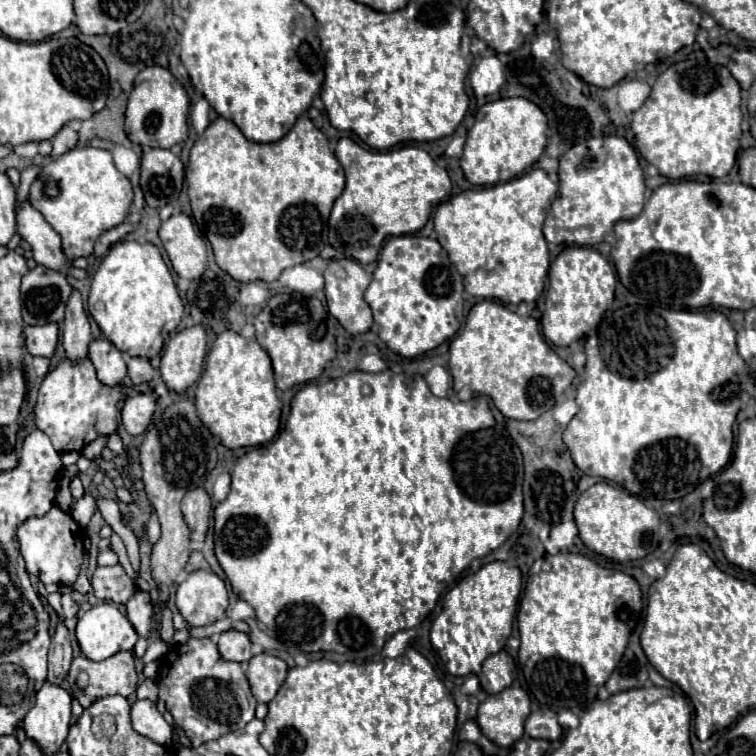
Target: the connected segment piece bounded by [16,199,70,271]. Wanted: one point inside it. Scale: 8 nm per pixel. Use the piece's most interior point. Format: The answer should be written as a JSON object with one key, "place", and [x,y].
{"place":[46,248]}

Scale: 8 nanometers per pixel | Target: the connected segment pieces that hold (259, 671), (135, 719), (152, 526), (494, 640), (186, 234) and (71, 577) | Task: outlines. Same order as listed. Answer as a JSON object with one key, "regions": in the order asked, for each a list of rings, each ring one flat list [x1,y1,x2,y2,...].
{"regions":[[[260,653,252,657,246,667,246,677,254,699,258,703,270,703,276,697,280,685,284,683,286,673,288,673,288,665,280,657,268,653]],[[148,699,136,701,132,705,132,727,140,735,144,735,164,747,172,745,172,727,160,715,160,711,156,709,156,703,152,703]],[[152,513,150,521,148,521,148,539,150,539,152,545,158,543,158,539,160,539,160,525,158,525,158,515,156,513]],[[494,561,484,565,478,573,464,577,452,591,446,593,442,611,432,623,430,641,434,649,446,647,444,665,452,675,464,677,480,673,484,659,504,649,506,639,512,633,520,591,520,569,504,561]],[[176,213,160,225,160,241,168,253,172,269,184,279,200,279,206,267,206,243,194,231,186,213]],[[52,507,42,517,26,519,18,529,20,553,26,561,26,571,36,575,42,583,54,585,72,585,78,579,82,567,84,541,80,541,80,525,72,519,70,513,60,507]]]}

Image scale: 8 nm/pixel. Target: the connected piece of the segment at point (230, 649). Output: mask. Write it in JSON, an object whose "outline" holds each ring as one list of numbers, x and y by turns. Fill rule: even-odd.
{"outline":[[226,631,220,635,220,641,218,641,220,657,236,663,246,663,252,657,250,647,252,647,250,637,242,631]]}

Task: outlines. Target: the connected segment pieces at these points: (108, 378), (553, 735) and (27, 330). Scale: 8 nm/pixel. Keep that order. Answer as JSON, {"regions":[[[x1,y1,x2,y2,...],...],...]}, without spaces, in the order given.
{"regions":[[[106,339,92,341,88,347,88,359,96,367,98,381,104,385,116,387,126,377,126,359,124,355]],[[538,709,530,713,526,719,526,735,532,739,546,739,546,741,558,741,562,735,562,727,556,719,556,713,552,709]],[[58,324,24,327,24,345,32,357,52,357,58,345]]]}

